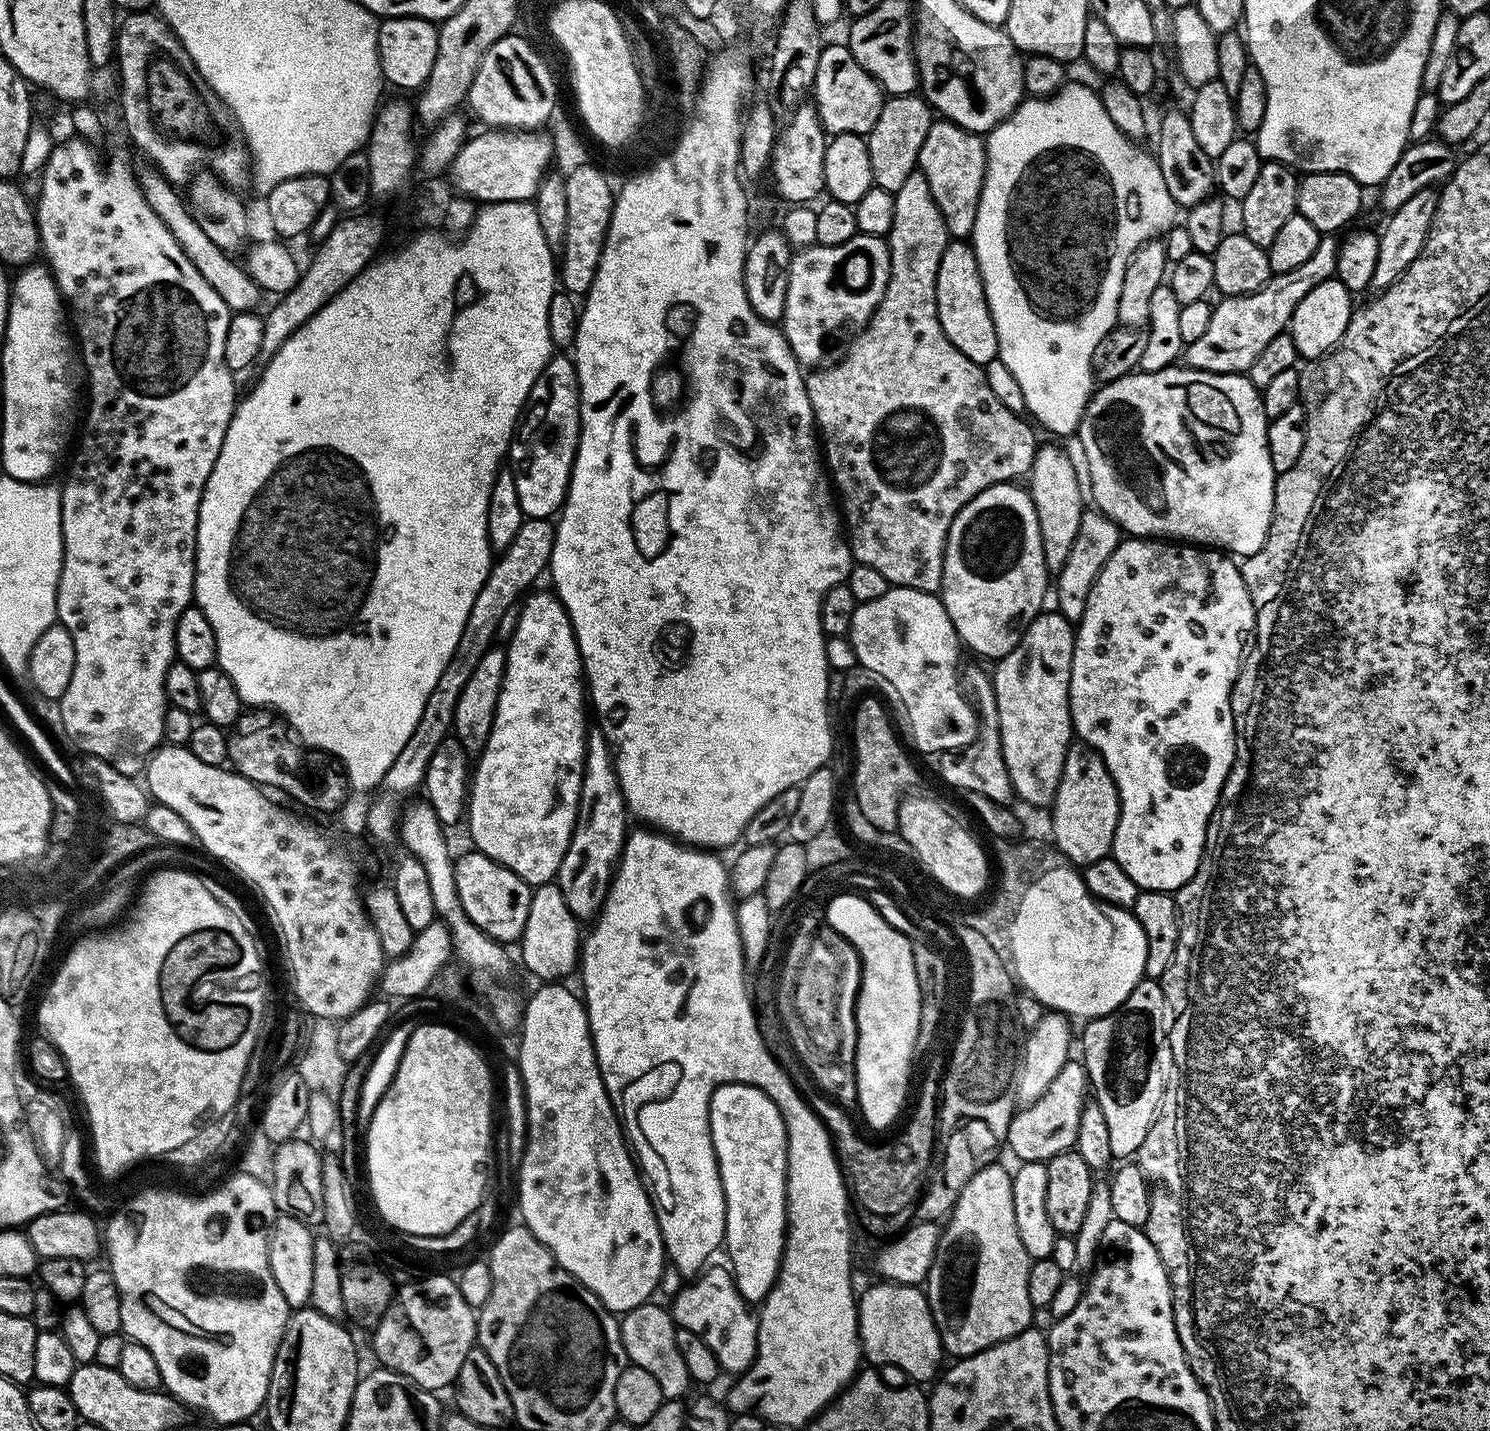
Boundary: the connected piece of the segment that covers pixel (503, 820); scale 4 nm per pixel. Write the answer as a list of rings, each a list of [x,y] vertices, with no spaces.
[[[555,591],[536,592],[532,597],[523,601],[521,617],[518,618],[518,626],[514,630],[511,640],[507,641],[506,670],[502,678],[502,690],[498,694],[498,706],[494,726],[490,730],[490,738],[486,742],[484,751],[479,753],[474,771],[470,776],[470,795],[466,801],[466,824],[472,831],[472,840],[475,851],[484,852],[491,860],[496,860],[502,866],[514,870],[518,878],[526,883],[539,886],[551,884],[555,881],[558,866],[562,866],[562,858],[566,854],[566,846],[570,846],[570,838],[576,821],[576,811],[580,801],[580,787],[584,777],[584,741],[588,739],[589,721],[584,721],[584,704],[586,708],[586,677],[584,663],[580,661],[580,651],[576,641],[576,631],[572,629],[572,620],[564,609],[564,604],[558,599]]]

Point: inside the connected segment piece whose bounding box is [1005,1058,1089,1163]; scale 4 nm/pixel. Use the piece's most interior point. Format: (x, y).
(1038, 1132)

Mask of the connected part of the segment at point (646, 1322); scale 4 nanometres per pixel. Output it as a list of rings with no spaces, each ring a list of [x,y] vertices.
[[[657,1302],[640,1304],[623,1313],[620,1320],[620,1337],[624,1343],[624,1355],[635,1367],[647,1370],[655,1378],[658,1386],[662,1386],[665,1398],[683,1397],[683,1392],[690,1385],[690,1377],[686,1370],[686,1362],[682,1362],[682,1354],[678,1351],[676,1337],[676,1321],[672,1313]]]

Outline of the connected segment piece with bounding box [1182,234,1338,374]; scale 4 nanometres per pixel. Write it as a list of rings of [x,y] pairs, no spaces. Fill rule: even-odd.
[[[1321,235],[1318,250],[1314,250],[1310,259],[1302,262],[1302,266],[1269,276],[1261,288],[1245,296],[1223,297],[1221,303],[1213,307],[1210,326],[1206,326],[1202,338],[1185,347],[1182,353],[1183,363],[1189,368],[1197,368],[1203,372],[1247,373],[1254,358],[1262,354],[1262,349],[1287,329],[1288,323],[1292,321],[1294,306],[1298,306],[1298,302],[1302,302],[1302,298],[1306,298],[1306,294],[1314,290],[1314,286],[1335,277],[1337,247],[1338,240],[1335,235]]]

